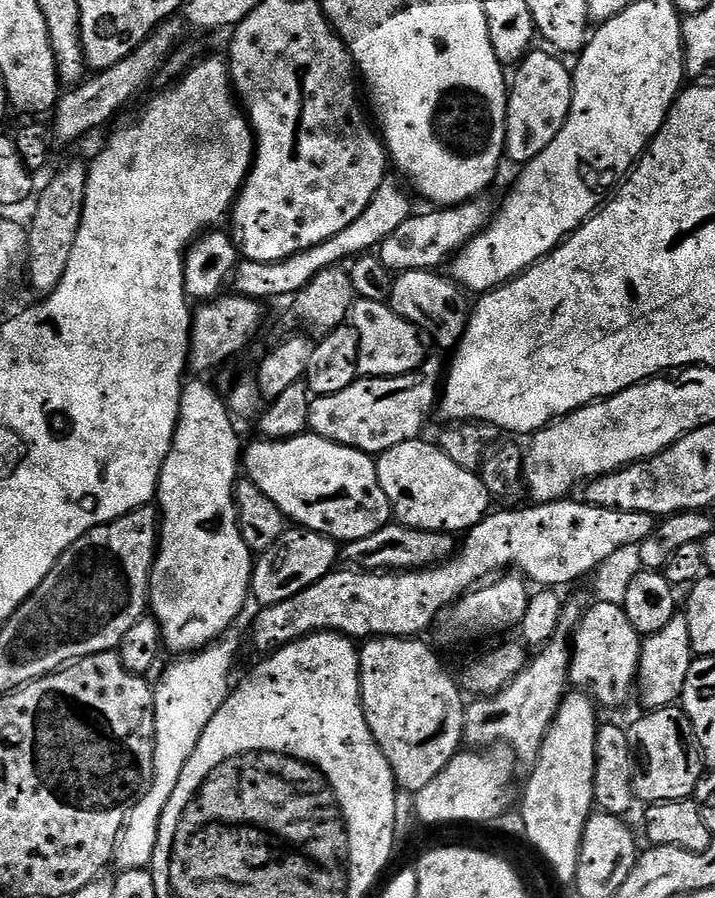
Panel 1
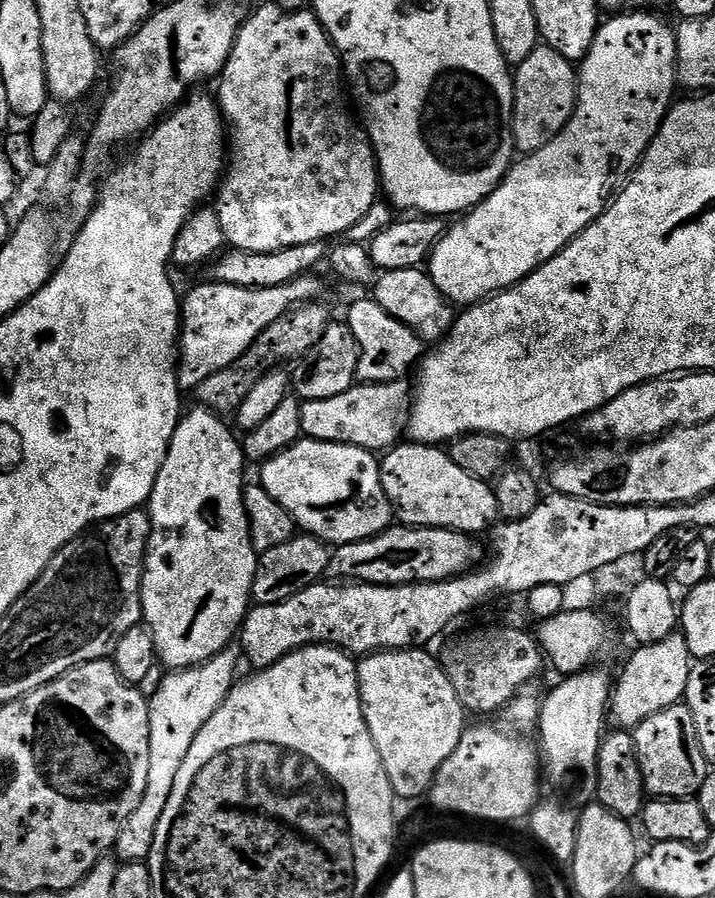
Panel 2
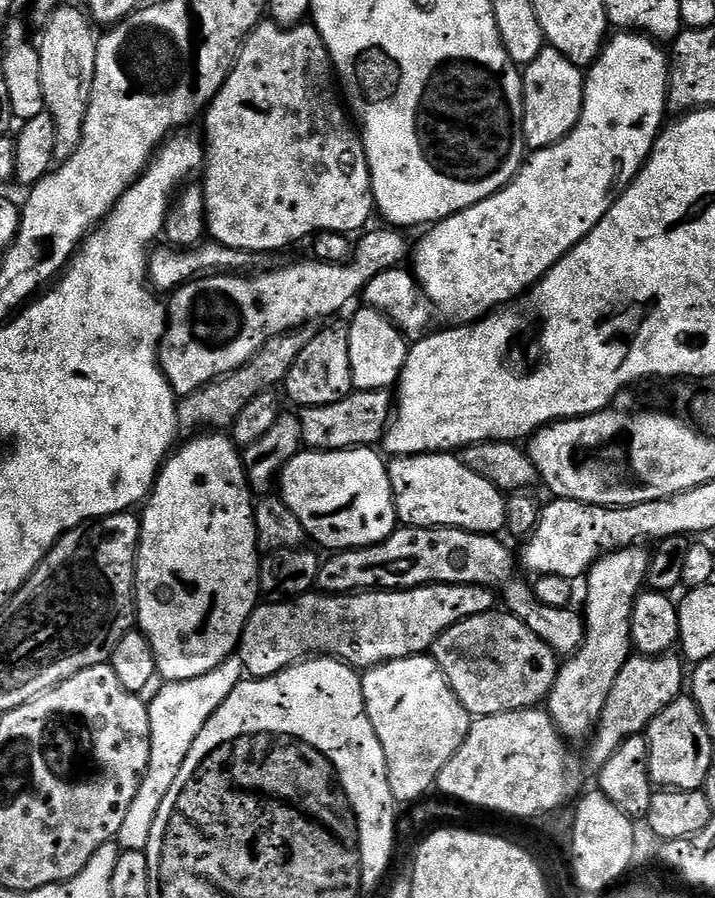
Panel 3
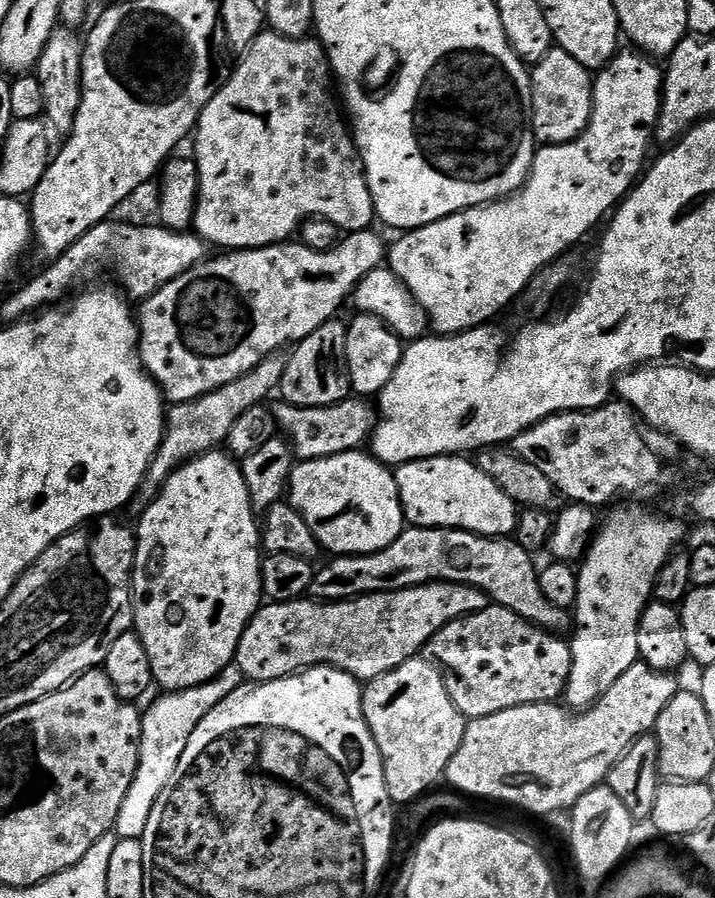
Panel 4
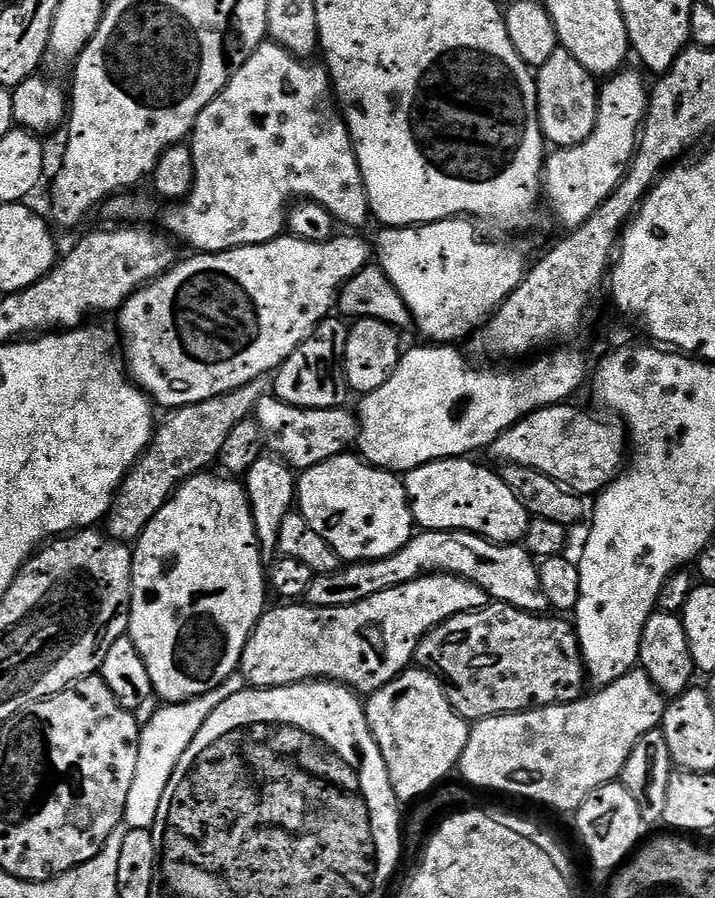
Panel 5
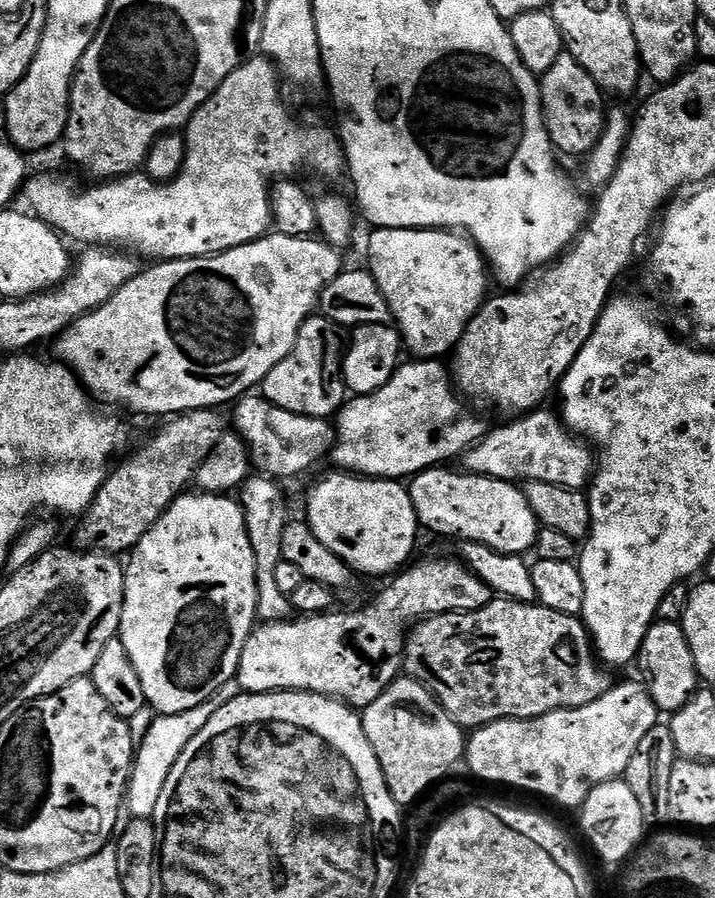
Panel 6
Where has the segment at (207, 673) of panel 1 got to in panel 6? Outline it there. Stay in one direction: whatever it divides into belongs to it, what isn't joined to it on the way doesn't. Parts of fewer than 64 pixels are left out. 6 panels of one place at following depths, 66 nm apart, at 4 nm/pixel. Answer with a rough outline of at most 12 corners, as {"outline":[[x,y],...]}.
{"outline":[[236,679],[202,706],[157,715],[138,741],[126,812],[147,820],[190,738],[241,695]]}

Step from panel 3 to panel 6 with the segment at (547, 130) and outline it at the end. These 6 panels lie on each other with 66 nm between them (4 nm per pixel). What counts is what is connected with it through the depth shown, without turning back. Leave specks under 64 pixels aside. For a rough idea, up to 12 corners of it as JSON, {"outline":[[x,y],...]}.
{"outline":[[573,56],[539,77],[557,153],[587,157],[605,93]]}

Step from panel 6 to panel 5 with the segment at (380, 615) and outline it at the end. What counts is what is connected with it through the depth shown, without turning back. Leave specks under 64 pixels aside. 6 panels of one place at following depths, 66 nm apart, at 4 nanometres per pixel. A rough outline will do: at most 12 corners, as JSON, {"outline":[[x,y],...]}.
{"outline":[[437,574],[350,606],[269,607],[245,685],[371,694],[490,598]]}

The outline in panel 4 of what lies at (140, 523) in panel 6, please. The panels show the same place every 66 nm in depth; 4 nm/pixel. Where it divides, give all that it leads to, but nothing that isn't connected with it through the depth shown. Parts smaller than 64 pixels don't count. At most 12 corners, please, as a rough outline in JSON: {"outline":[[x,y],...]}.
{"outline":[[267,356],[242,378],[166,412],[164,441],[139,499],[155,500],[180,465],[219,449],[246,410],[279,389]]}

